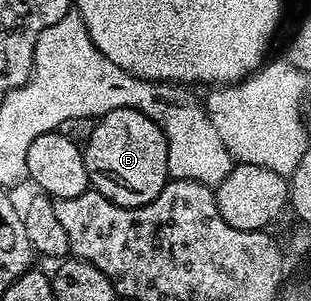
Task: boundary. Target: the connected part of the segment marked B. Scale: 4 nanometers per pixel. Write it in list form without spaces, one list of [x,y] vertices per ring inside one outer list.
[[[136,108],[113,110],[98,117],[82,150],[90,187],[117,206],[136,208],[153,202],[153,198],[157,198],[157,194],[161,194],[167,185],[169,150],[165,134],[157,122]]]

